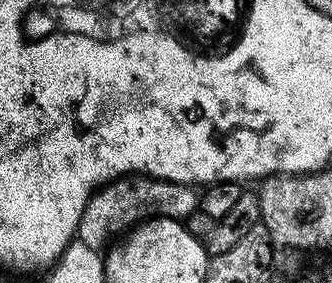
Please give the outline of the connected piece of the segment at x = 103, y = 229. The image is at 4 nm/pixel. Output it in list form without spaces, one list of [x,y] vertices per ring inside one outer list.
[[[146,175],[134,179],[116,179],[96,189],[87,200],[77,237],[85,243],[85,247],[102,250],[120,235],[152,217],[186,219],[199,208],[199,199],[200,194],[190,185],[174,185],[172,181],[157,181]]]

